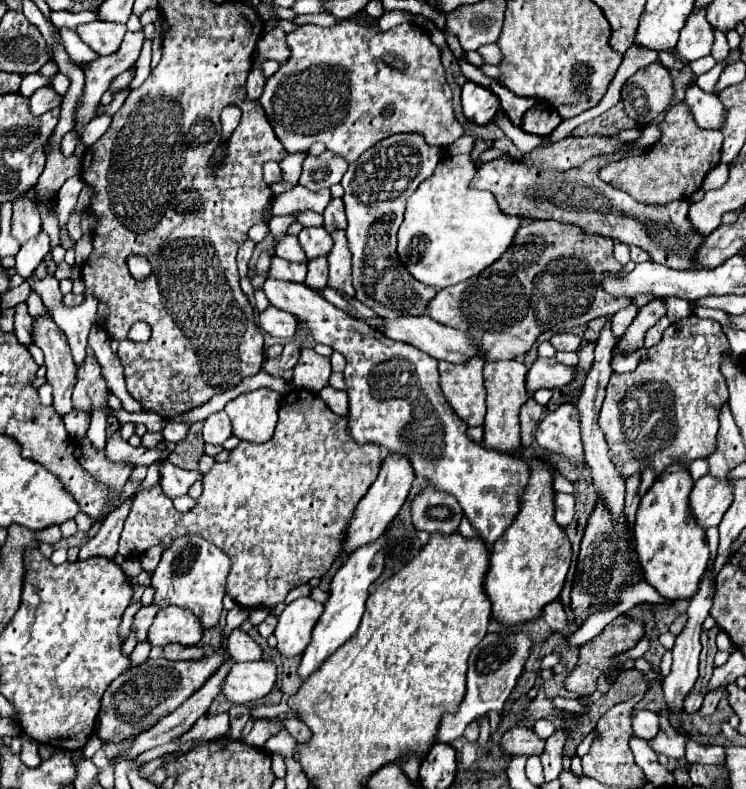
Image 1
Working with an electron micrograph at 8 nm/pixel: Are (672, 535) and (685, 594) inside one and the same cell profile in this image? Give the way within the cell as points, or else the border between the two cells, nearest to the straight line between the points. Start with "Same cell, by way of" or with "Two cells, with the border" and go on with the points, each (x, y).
Same cell, by way of (680, 582)

